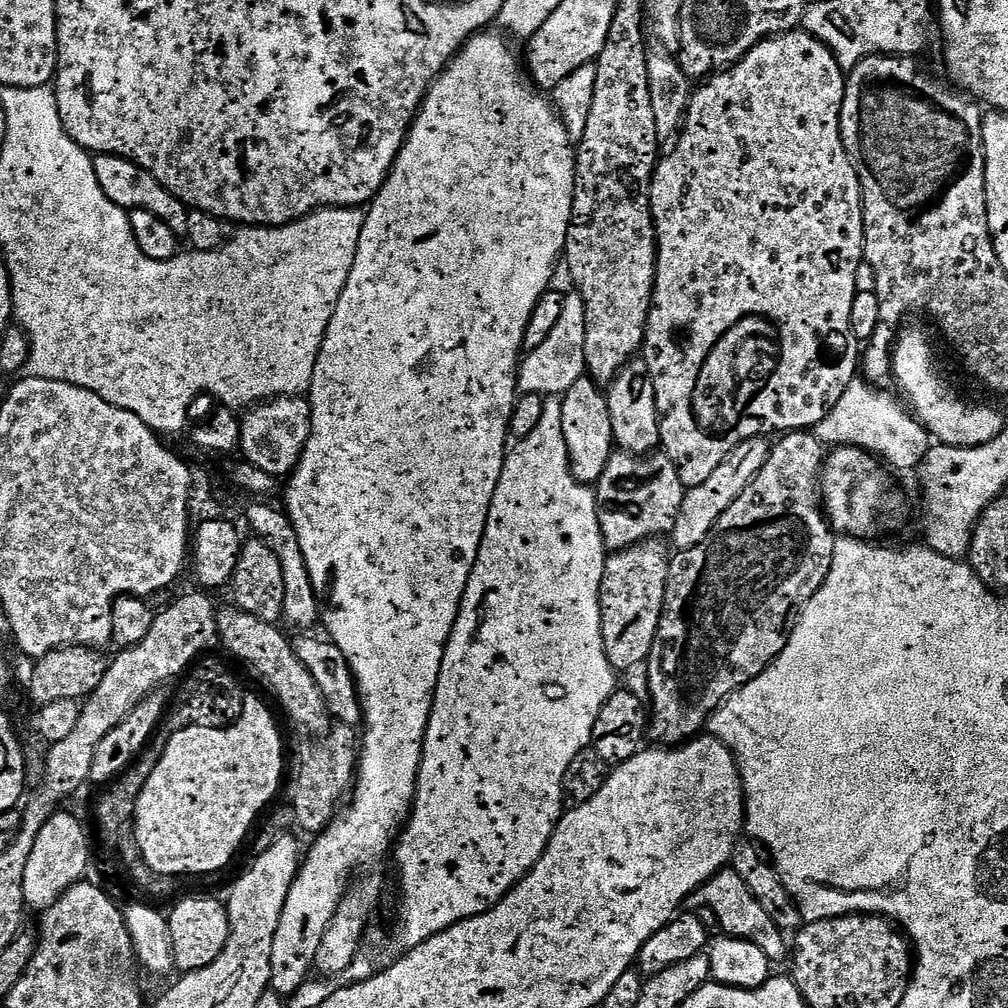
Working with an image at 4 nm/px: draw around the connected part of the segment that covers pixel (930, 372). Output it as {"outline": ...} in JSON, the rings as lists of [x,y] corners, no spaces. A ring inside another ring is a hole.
{"outline":[[[904,336],[895,341],[890,352],[892,362],[891,379],[896,379],[902,395],[908,399],[914,415],[920,419],[920,424],[933,437],[937,444],[956,446],[958,448],[973,448],[982,446],[994,438],[1006,426],[1006,420],[1000,417],[996,408],[988,404],[967,404],[938,373],[932,369],[932,350],[924,340],[911,340]]]}

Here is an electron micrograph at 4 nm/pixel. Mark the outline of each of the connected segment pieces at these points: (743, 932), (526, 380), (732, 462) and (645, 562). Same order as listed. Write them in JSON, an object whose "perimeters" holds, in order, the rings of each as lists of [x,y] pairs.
{"perimeters":[[[[721,870],[715,876],[711,876],[705,884],[696,889],[688,897],[686,904],[689,909],[697,910],[705,907],[714,912],[717,919],[716,928],[725,936],[733,936],[739,940],[749,940],[754,942],[766,954],[769,962],[777,962],[789,955],[790,944],[786,939],[785,933],[781,932],[778,926],[771,920],[770,915],[762,910],[758,900],[751,896],[744,878],[738,878],[729,870]]],[[[571,294],[560,314],[555,318],[542,342],[521,359],[517,367],[517,391],[522,394],[560,396],[568,392],[574,382],[583,379],[585,356],[585,306],[579,295]]],[[[757,438],[742,442],[720,464],[719,468],[710,474],[710,478],[700,483],[698,487],[687,489],[670,533],[671,545],[675,549],[684,551],[693,548],[698,542],[704,541],[716,524],[716,519],[732,505],[733,500],[740,496],[749,481],[765,464],[769,451],[770,444],[767,439]]],[[[660,538],[643,540],[640,544],[613,551],[604,561],[600,583],[602,642],[606,658],[617,670],[636,668],[639,664],[641,667],[652,653],[668,581],[670,548],[664,542]]]]}

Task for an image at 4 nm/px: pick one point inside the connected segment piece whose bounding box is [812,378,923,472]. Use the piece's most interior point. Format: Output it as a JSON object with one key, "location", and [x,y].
{"location":[859,418]}

